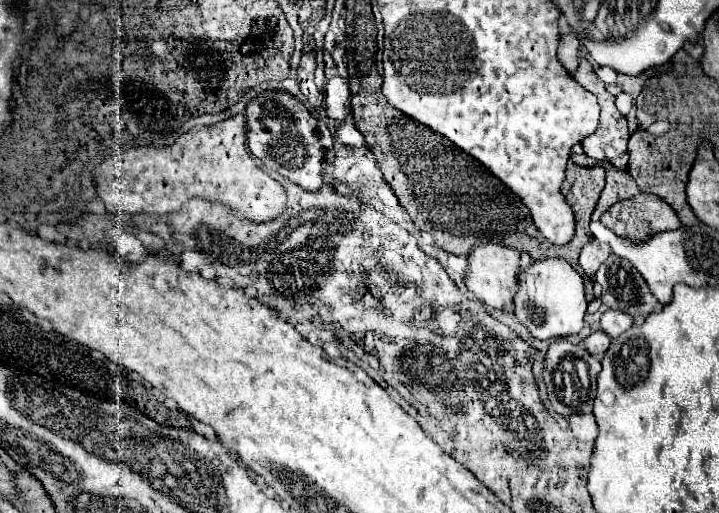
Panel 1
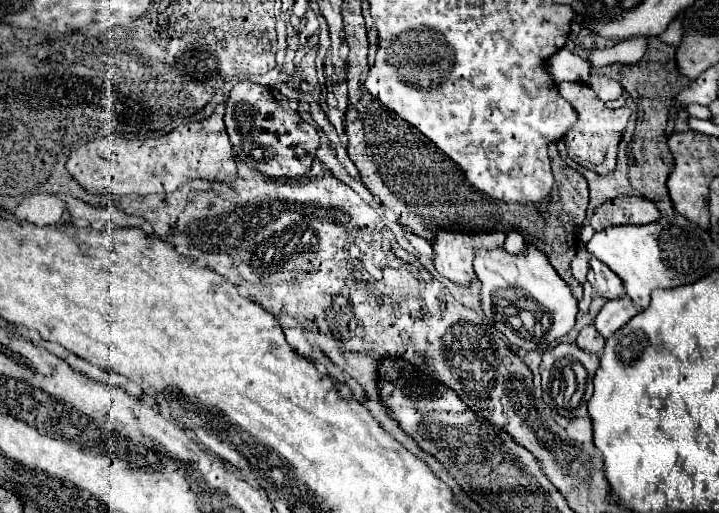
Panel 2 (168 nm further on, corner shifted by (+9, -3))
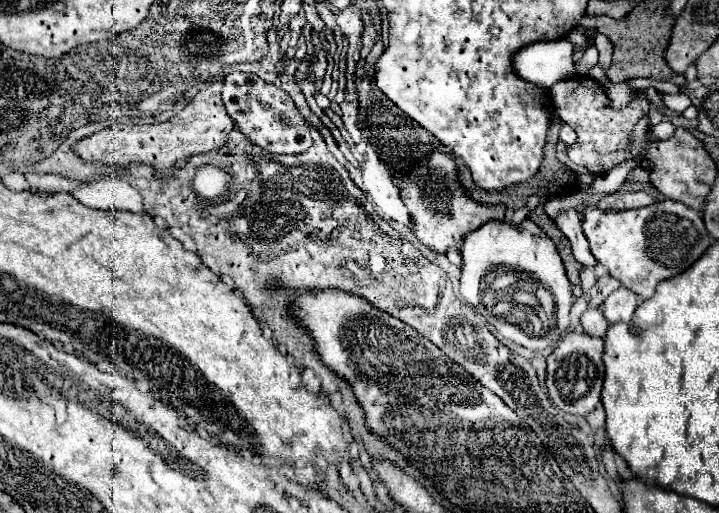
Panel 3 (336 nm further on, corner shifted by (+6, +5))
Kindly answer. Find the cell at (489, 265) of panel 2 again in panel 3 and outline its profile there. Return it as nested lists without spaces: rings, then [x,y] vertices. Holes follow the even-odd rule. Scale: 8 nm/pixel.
[[[526,218],[520,226],[506,220],[488,220],[488,224],[476,228],[476,232],[468,232],[468,236],[464,236],[460,256],[462,298],[468,304],[484,304],[486,308],[488,304],[500,304],[496,308],[504,314],[502,318],[490,320],[490,324],[502,338],[534,352],[546,350],[548,346],[560,342],[570,326],[568,314],[572,306],[572,284],[566,278],[566,270],[554,242],[538,228],[538,224],[530,218]],[[474,256],[488,258],[474,264]]]

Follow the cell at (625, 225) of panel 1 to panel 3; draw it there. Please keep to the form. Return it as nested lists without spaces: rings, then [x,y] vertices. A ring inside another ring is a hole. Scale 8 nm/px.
[[[616,192],[606,194],[600,198],[598,208],[602,210],[628,210],[628,208],[642,208],[654,204],[654,198],[648,192]]]

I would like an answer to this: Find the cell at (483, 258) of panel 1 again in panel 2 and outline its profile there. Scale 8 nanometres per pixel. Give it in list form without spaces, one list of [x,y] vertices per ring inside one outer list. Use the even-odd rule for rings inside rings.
[[[437,232],[433,242],[435,268],[441,276],[457,286],[469,288],[475,282],[473,256],[479,248],[503,248],[505,234],[459,234],[459,232]]]

